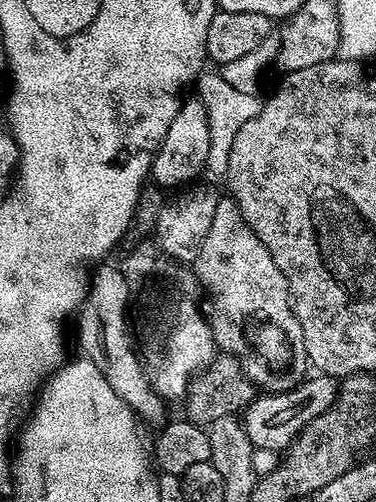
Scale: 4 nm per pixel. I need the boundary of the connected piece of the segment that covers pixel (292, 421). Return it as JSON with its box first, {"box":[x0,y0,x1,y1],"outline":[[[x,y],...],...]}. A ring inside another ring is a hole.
{"box":[241,373,339,453],"outline":[[[315,373],[304,378],[303,382],[291,391],[260,394],[252,399],[242,412],[241,422],[244,431],[254,448],[269,449],[278,453],[286,452],[303,430],[303,426],[316,419],[321,412],[330,409],[338,391],[339,383],[332,376]],[[279,411],[299,412],[296,415],[279,415]]]}

